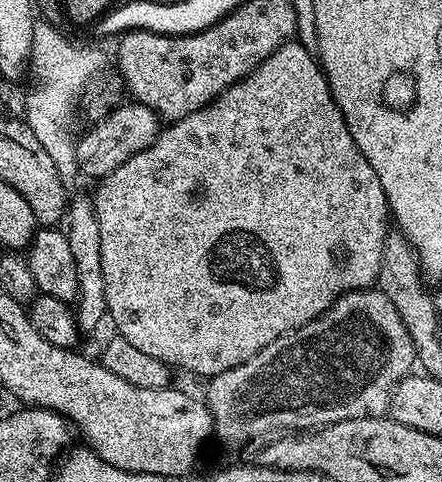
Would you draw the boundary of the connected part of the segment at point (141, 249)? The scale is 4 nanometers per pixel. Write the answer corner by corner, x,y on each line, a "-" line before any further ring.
296,40
284,42
246,78
228,86
199,112
191,112
186,118
166,125
149,147
135,152
131,160
119,164
115,172
100,179
96,186
97,191
92,191
91,197
99,220
99,256
103,264
108,321
113,321
117,329
114,331
135,344
135,348
155,356
155,360
163,360
171,368
178,366
181,370
202,374
205,380
251,360
251,356
279,340
279,336
315,320
324,310
331,309
342,294
370,289
381,271
385,235
391,230
389,202
385,199
383,184
379,184
375,168
367,164
367,156
359,152
318,59

